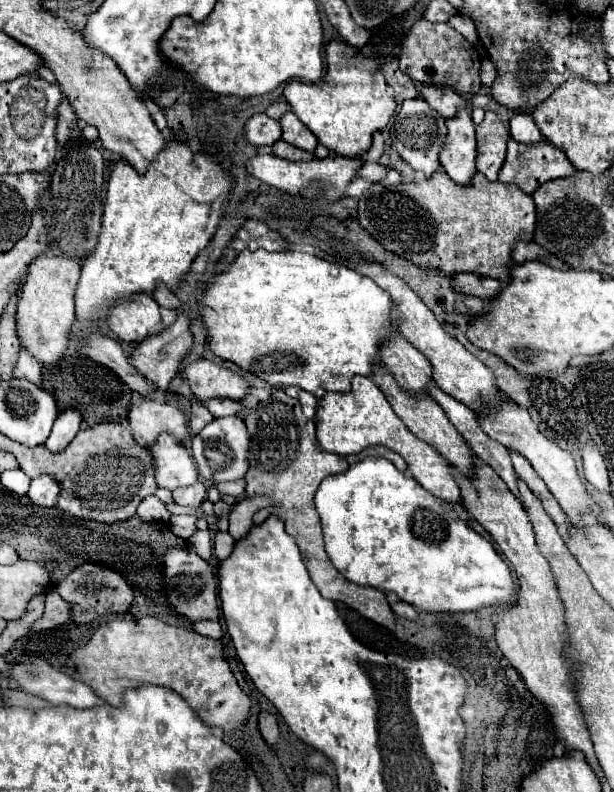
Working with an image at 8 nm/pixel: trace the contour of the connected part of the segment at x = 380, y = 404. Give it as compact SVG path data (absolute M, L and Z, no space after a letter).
M353 377L349 393L327 393L319 401L319 409L321 411L317 411L315 415L317 441L325 451L341 457L349 457L349 455L359 455L363 449L371 445L385 445L407 461L411 475L429 493L433 493L435 497L447 503L461 501L461 489L451 473L451 465L431 445L417 439L405 427L405 423L393 413L387 397L371 377Z

